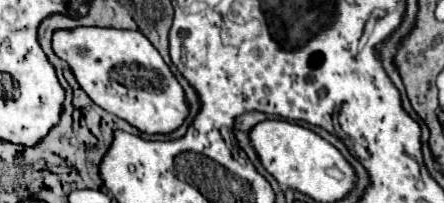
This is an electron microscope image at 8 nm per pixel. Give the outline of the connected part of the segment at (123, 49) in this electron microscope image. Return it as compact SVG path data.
M75 28L75 30L57 30L53 34L53 50L63 58L73 70L77 82L87 92L87 96L101 106L103 110L127 120L131 126L145 134L171 134L189 116L189 106L185 100L185 90L165 64L157 48L141 32L125 32L117 28Z

